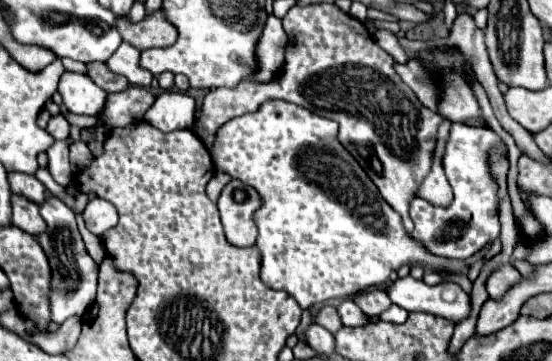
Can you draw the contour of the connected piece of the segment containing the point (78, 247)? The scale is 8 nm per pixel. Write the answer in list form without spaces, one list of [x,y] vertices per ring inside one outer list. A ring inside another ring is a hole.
[[[51,196],[40,206],[40,214],[46,222],[46,232],[38,234],[36,240],[42,246],[44,254],[48,254],[48,262],[52,270],[52,282],[50,282],[52,322],[62,324],[66,318],[76,316],[78,312],[86,312],[94,304],[98,268],[84,248],[82,236],[76,226],[74,212],[62,200]]]

